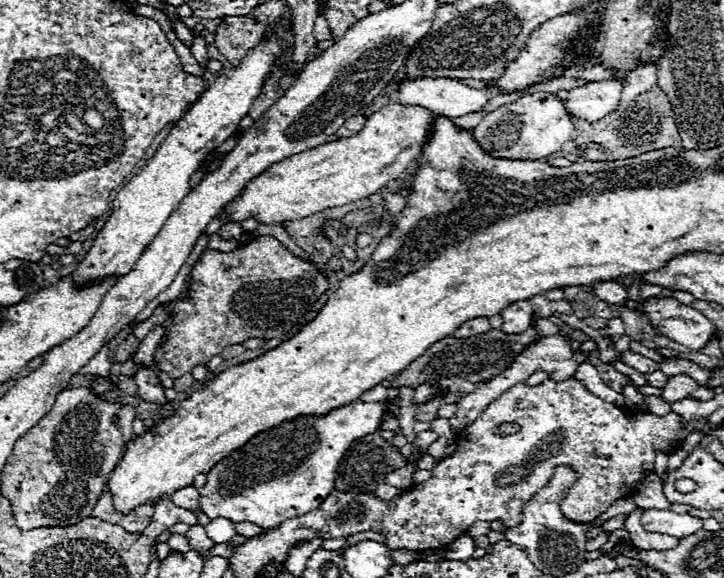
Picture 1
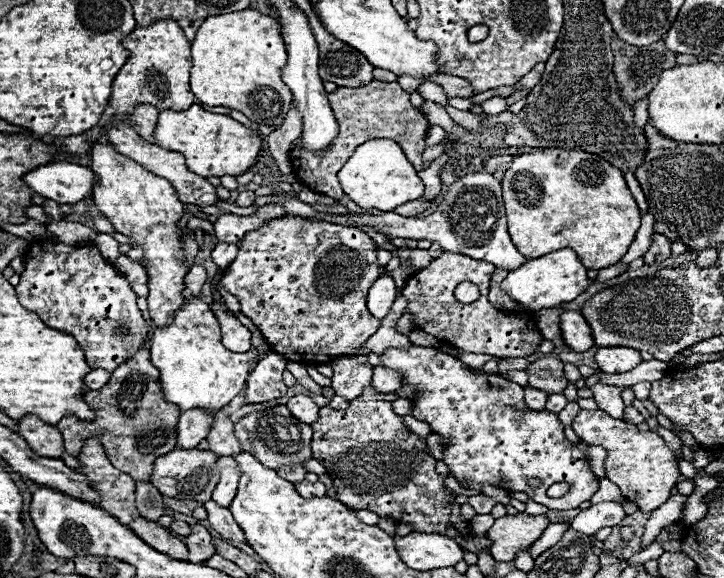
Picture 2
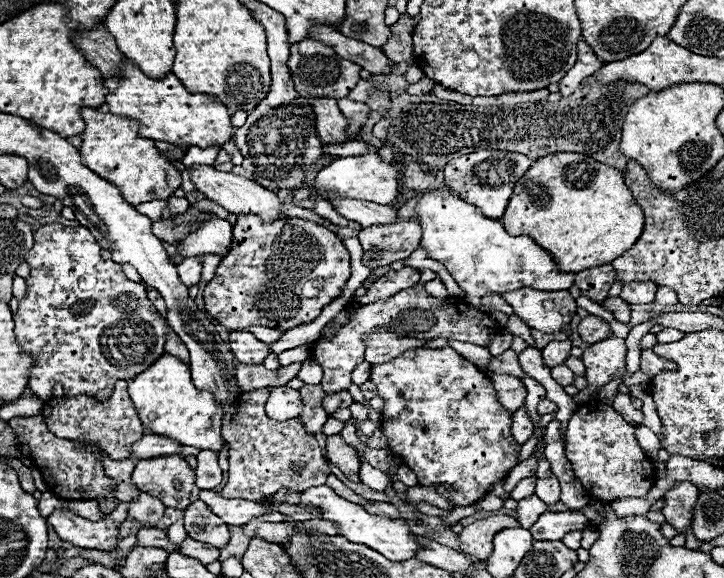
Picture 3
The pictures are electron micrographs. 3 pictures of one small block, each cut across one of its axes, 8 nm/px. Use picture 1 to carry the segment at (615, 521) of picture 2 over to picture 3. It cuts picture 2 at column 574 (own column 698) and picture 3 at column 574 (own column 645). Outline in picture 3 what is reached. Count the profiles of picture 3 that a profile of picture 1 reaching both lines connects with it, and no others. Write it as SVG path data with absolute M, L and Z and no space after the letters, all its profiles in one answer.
M580 510L572 512L544 512L532 524L534 540L562 540L562 536L576 528L586 528L588 520Z

